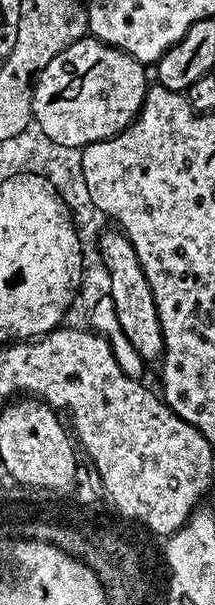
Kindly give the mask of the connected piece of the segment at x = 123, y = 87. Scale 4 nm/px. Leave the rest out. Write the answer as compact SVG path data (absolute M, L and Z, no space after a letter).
M83 38L77 40L72 46L68 46L60 54L56 54L56 58L52 58L52 62L48 62L48 66L44 66L44 70L39 72L36 77L34 90L34 111L32 113L33 123L40 126L40 130L44 130L44 134L48 134L48 138L52 138L52 142L60 142L60 146L72 146L73 148L85 148L87 144L95 144L98 140L109 140L111 136L117 136L119 132L130 125L135 120L138 113L142 110L142 100L146 96L148 81L146 81L147 69L138 60L133 60L129 54L122 52L118 48L113 48L110 44L105 44L103 40L93 38Z

